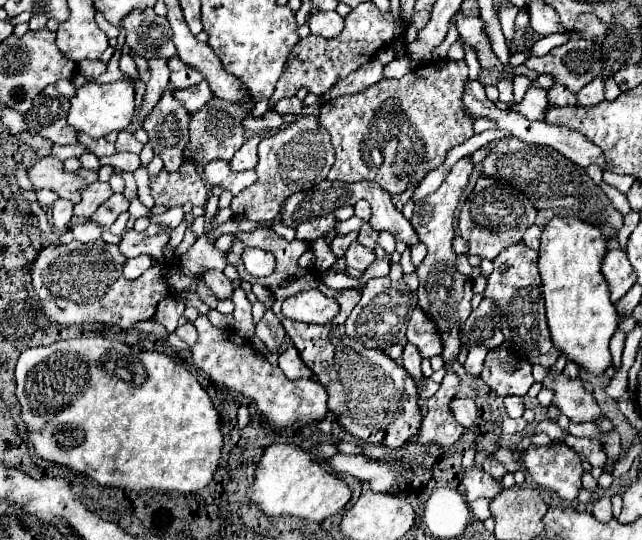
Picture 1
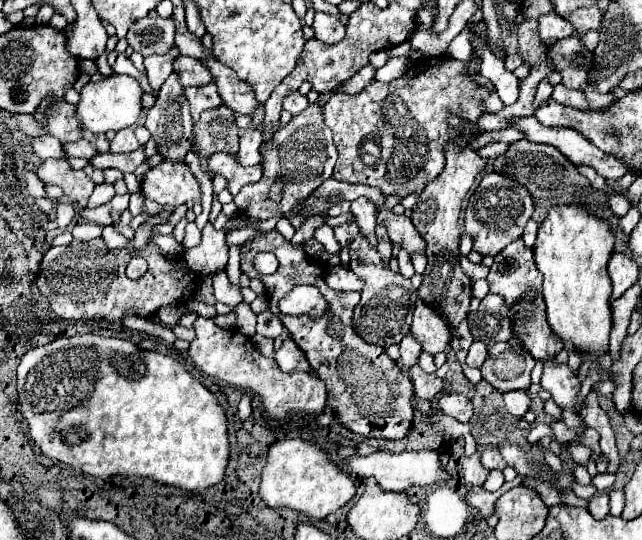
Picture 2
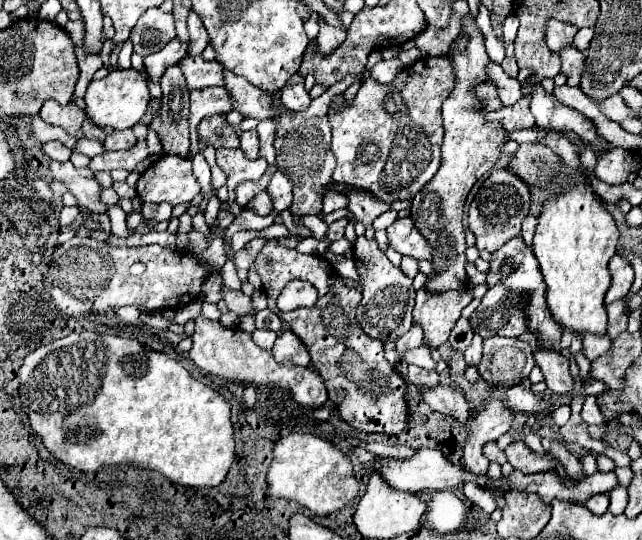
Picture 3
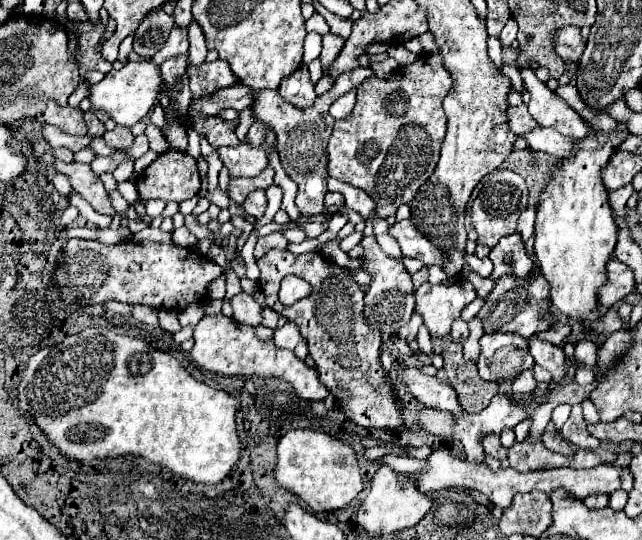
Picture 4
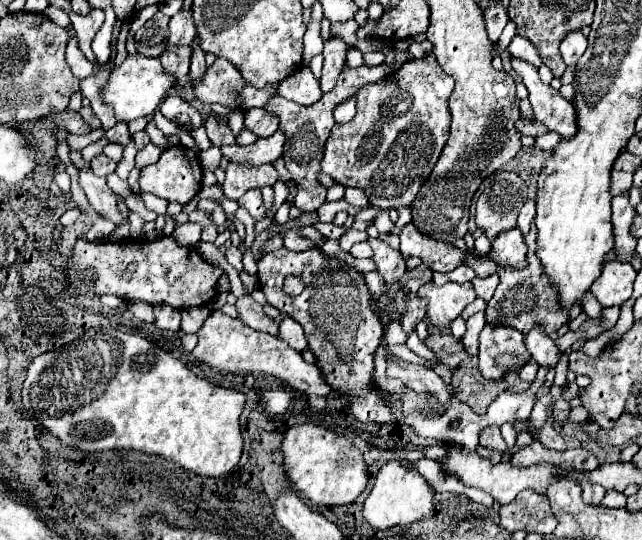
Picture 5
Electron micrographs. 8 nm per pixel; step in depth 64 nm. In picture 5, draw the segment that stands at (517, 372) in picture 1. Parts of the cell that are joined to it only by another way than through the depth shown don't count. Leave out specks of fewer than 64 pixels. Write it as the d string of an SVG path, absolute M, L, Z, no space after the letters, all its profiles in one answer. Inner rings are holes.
M490 324L484 326L484 330L480 334L478 360L480 360L480 372L486 380L500 380L508 372L518 372L522 366L528 364L530 358L532 356L528 354L528 350L524 346L524 334L520 334L518 330L512 330L512 328L504 328L504 326L490 326Z

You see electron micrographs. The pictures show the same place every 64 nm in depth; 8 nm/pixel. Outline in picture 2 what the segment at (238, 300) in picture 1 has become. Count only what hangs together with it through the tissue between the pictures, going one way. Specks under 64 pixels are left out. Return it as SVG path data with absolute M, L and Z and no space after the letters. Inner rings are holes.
M230 246L229 247L229 260L225 268L225 272L232 282L232 284L240 288L240 246ZM240 302L234 308L234 314L236 314L236 330L240 334L252 338L256 334L256 314L252 312L250 304Z

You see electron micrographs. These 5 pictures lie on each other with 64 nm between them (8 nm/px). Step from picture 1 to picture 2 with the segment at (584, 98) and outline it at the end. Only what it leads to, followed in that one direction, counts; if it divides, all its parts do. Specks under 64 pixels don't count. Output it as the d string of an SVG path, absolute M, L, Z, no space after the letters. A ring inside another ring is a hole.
M588 86L588 88L584 90L584 96L586 96L588 106L590 106L592 110L606 108L606 106L610 106L610 104L614 102L614 98L612 98L610 94L602 94L602 92L598 92L596 86Z

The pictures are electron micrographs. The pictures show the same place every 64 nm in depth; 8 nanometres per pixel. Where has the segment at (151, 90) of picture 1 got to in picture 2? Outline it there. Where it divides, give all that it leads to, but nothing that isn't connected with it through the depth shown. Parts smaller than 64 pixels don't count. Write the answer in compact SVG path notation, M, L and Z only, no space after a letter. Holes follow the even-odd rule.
M172 48L168 54L158 54L158 56L148 56L144 58L144 66L146 66L146 76L148 82L154 90L154 94L160 92L164 80L172 74L172 62L178 56L178 50Z

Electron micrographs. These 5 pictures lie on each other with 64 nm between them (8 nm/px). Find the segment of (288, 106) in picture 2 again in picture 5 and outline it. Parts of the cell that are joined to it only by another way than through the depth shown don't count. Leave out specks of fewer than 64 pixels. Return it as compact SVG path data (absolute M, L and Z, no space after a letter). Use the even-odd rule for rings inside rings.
M300 66L292 76L288 76L284 82L280 82L278 94L292 102L302 104L302 106L310 106L318 98L322 98L320 82L312 76L312 70L308 66Z

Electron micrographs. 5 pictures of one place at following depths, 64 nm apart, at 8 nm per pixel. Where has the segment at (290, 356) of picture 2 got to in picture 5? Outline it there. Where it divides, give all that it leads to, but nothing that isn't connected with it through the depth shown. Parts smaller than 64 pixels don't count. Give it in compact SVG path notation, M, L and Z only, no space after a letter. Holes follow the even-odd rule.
M284 316L282 322L280 322L280 334L278 334L278 338L282 342L286 342L290 348L298 350L298 352L304 352L308 348L304 332L302 332L302 326L296 320L288 318L288 316Z

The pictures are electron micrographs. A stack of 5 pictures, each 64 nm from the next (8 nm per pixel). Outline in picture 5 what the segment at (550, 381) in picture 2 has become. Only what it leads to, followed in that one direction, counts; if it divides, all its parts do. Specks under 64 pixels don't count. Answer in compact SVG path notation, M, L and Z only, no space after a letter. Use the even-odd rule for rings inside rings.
M540 326L536 330L532 330L526 338L524 338L528 352L532 354L532 358L538 362L538 366L542 368L556 368L556 364L562 358L562 352L558 350L558 346L554 344L554 340L550 340Z

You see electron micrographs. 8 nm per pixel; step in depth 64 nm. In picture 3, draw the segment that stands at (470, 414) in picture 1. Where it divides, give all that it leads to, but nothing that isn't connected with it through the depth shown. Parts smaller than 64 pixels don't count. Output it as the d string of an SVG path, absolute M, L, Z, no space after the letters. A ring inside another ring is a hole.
M436 386L436 388L422 388L420 390L424 402L436 410L436 412L442 412L446 416L452 416L454 420L466 424L468 418L470 418L470 408L468 408L468 402L464 398L462 392L454 390L454 388L448 388L448 386Z

